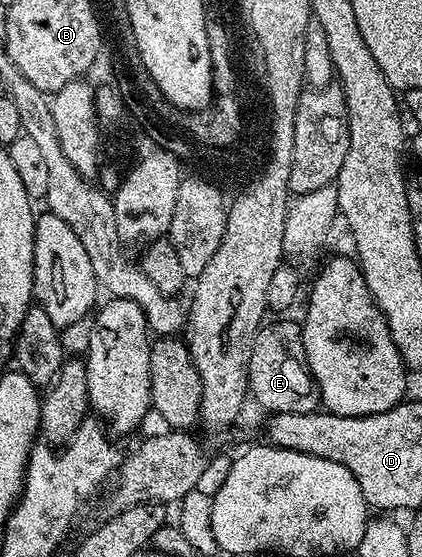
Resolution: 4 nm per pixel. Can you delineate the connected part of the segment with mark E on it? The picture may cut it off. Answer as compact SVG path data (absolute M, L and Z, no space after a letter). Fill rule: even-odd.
M274 321L263 324L252 343L252 359L248 363L249 396L276 413L313 413L320 398L314 376L306 365L302 326L295 321Z

